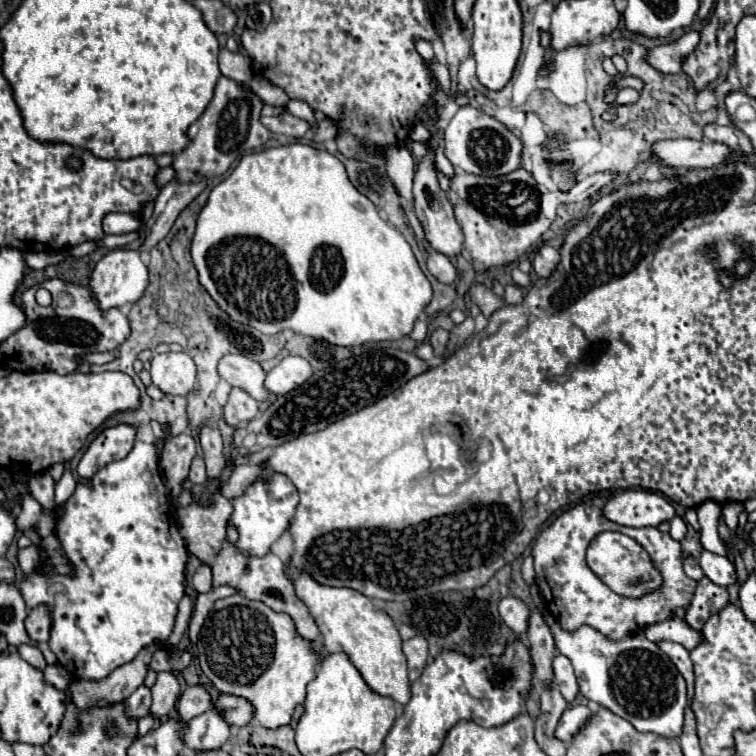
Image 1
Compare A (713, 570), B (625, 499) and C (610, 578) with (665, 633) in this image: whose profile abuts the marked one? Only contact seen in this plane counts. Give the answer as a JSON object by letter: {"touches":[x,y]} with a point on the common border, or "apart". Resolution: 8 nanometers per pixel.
{"A":"apart","B":"apart","C":"apart"}

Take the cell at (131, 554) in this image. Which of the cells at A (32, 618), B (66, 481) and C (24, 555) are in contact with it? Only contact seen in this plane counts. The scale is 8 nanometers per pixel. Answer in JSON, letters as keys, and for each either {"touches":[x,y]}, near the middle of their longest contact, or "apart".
{"A":{"touches":[49,617]},"B":{"touches":[70,495]},"C":{"touches":[31,571]}}

